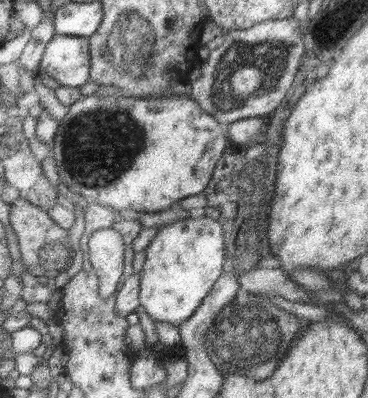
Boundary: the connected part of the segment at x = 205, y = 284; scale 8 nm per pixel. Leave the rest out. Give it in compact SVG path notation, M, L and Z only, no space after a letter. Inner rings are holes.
M216 215L177 220L159 228L157 236L146 248L140 272L139 302L153 322L170 322L180 326L186 322L208 296L226 262L226 244L222 224Z

